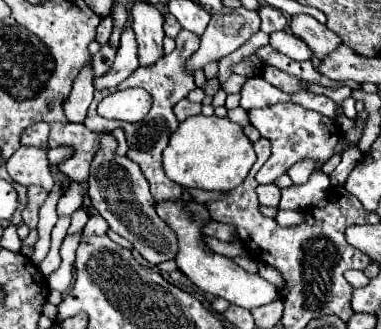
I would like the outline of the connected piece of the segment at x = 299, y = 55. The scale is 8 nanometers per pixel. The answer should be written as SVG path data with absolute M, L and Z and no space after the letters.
M283 30L271 33L269 35L269 44L277 49L279 53L283 53L283 55L295 59L295 61L305 61L305 59L311 59L311 55L313 55L305 41L301 41L293 33L285 33Z

